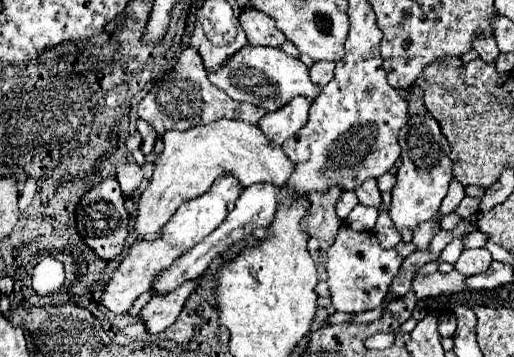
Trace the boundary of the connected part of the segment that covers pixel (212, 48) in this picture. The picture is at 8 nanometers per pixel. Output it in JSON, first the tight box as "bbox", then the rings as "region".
{"bbox":[191,21,247,71],"region":[[[197,21],[195,25],[195,31],[191,35],[191,47],[195,47],[199,51],[199,55],[203,57],[203,65],[207,67],[207,71],[211,69],[219,69],[219,65],[223,65],[223,61],[227,61],[227,57],[233,57],[233,53],[237,53],[241,47],[247,45],[247,38],[243,29],[238,26],[237,36],[235,41],[231,45],[225,45],[225,47],[219,47],[219,45],[213,45],[205,33],[203,33],[203,27],[201,23]]]}

